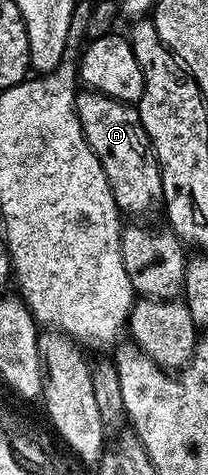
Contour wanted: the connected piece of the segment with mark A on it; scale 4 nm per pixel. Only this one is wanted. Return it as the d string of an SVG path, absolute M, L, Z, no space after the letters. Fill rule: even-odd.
M83 90L75 97L75 113L81 122L85 142L89 142L105 170L105 178L109 178L120 213L128 217L143 216L155 207L158 209L163 199L159 160L151 148L151 139L141 122L138 107L100 92Z

